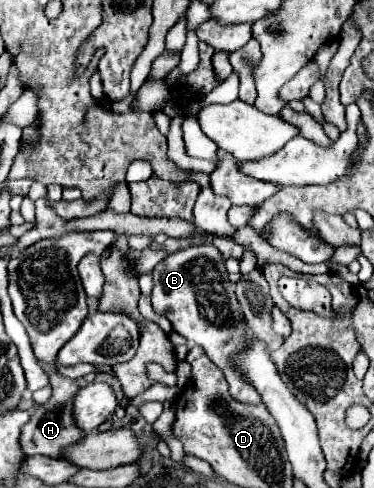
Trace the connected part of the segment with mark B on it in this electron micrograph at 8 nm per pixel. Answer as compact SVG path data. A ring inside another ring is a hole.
M213 244L177 250L159 262L153 268L151 302L155 312L163 314L173 324L175 332L179 332L189 344L193 342L201 346L211 362L221 368L233 398L253 404L261 400L259 392L255 392L255 388L239 376L239 368L235 368L235 356L239 354L237 348L247 344L247 320L243 320L233 284L229 282L225 258Z

